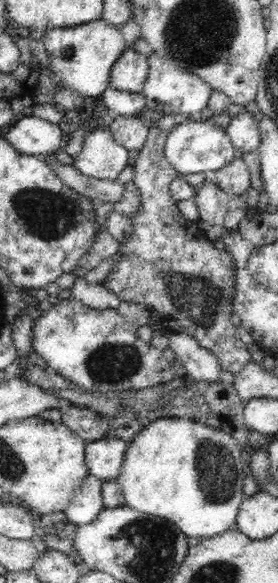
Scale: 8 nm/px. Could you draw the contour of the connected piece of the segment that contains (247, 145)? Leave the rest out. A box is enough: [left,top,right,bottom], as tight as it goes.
[226,110,260,152]

